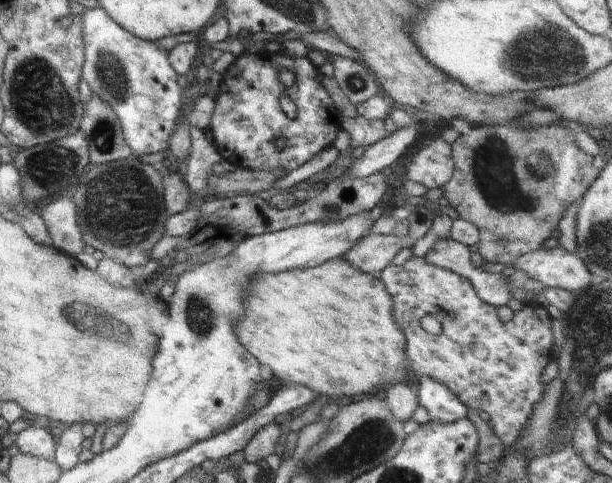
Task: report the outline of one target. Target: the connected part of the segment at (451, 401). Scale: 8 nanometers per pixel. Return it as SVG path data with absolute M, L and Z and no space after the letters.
M421 374L417 379L419 406L423 406L433 422L451 424L467 416L468 408L447 388L443 382Z

